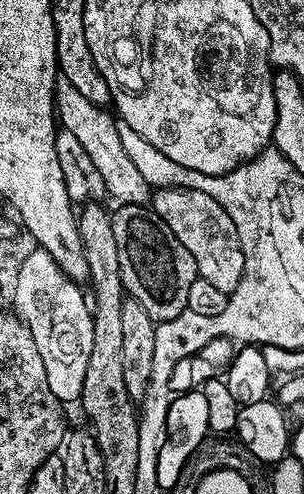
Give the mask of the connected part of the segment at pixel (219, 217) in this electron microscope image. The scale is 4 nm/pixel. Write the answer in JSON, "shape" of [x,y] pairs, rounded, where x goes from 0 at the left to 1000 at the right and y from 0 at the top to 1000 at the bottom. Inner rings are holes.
{"shape":[[[526,379],[500,393],[490,417],[516,439],[543,447],[543,455],[556,455],[556,464],[569,464],[569,480],[622,504],[655,547],[651,563],[688,569],[711,585],[727,585],[727,593],[763,597],[806,545],[806,512],[793,504],[766,439],[753,439],[701,399],[648,391],[648,383]]]}

